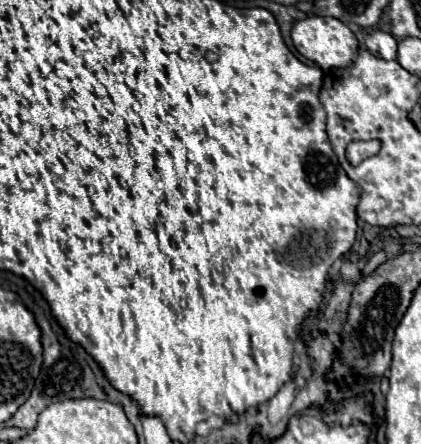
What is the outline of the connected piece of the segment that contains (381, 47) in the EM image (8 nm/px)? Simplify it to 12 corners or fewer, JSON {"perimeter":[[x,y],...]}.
{"perimeter":[[386,31],[366,35],[372,55],[396,59],[398,43]]}

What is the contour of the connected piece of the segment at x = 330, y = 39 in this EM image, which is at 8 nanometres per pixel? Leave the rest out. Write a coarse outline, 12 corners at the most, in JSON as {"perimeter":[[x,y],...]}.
{"perimeter":[[336,17],[298,21],[292,41],[322,71],[356,61],[358,41]]}

